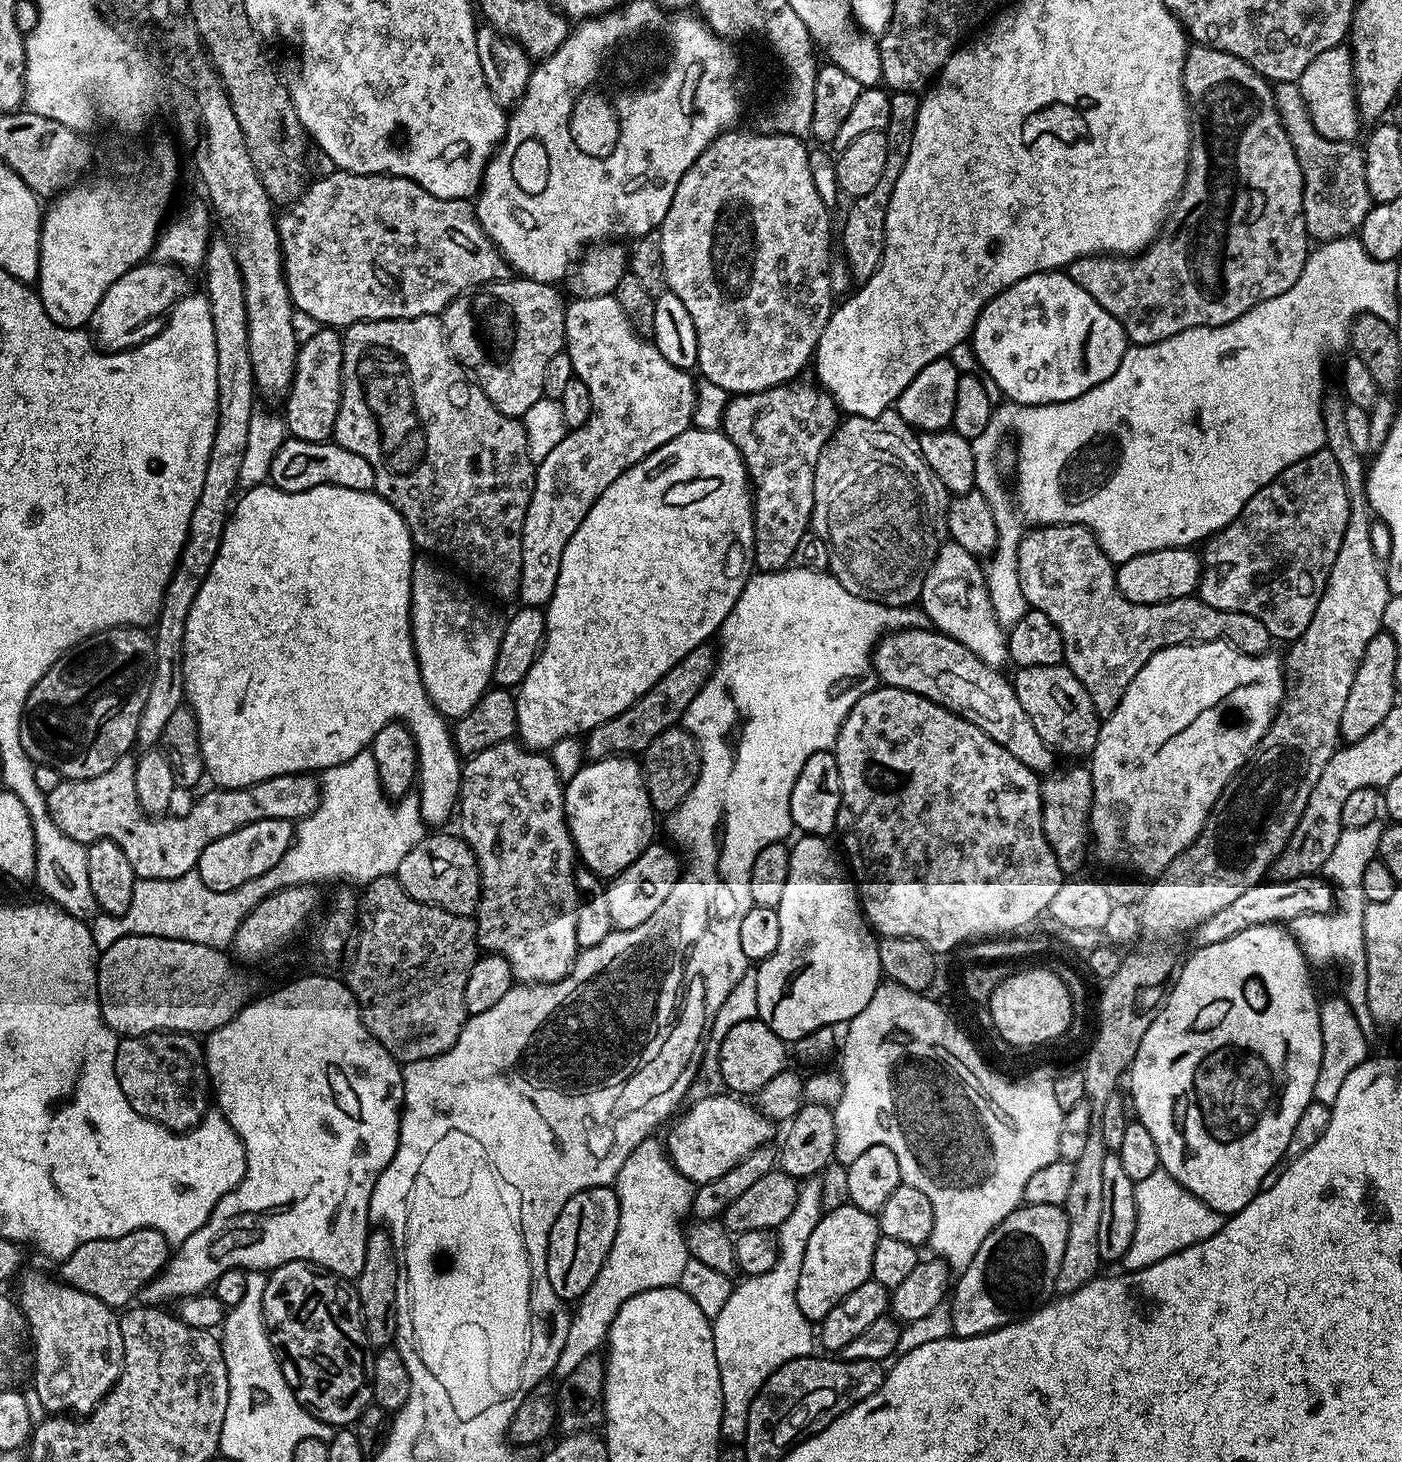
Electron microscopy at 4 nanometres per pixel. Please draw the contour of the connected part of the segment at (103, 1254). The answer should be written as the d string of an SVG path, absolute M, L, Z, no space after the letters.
M139 1228L118 1238L95 1240L78 1246L78 1250L59 1265L58 1276L65 1284L72 1284L86 1294L94 1294L94 1298L106 1302L114 1310L120 1310L139 1297L145 1286L168 1266L169 1259L167 1238L153 1228Z

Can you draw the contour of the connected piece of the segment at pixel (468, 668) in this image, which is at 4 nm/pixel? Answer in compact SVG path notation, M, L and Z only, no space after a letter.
M424 554L412 561L412 645L416 648L424 689L433 706L445 718L459 718L490 687L504 626L495 610L483 604L455 571L447 572L435 563L439 564Z

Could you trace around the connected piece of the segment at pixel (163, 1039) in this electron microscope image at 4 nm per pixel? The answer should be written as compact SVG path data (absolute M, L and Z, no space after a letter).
M147 1032L141 1036L123 1037L116 1046L116 1077L118 1086L122 1086L122 1094L126 1094L126 1102L130 1102L130 1106L134 1106L134 1110L138 1114L142 1114L147 1120L153 1120L166 1126L172 1132L188 1132L190 1129L198 1127L210 1107L210 1081L208 1068L204 1064L204 1049L201 1041L195 1035L187 1032Z

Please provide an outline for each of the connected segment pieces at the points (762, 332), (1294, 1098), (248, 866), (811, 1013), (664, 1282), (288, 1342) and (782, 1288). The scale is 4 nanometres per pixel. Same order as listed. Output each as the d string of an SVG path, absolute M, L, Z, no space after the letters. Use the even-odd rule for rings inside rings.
M729 130L716 139L682 174L682 182L674 190L674 198L670 202L670 210L666 210L666 218L658 229L662 246L662 266L667 291L682 298L682 306L694 318L694 330L698 334L698 372L703 379L714 382L714 386L722 386L730 394L741 392L761 392L779 384L795 381L804 367L809 367L818 342L822 338L822 330L832 317L834 293L832 291L832 242L834 246L834 228L828 217L829 205L822 202L820 188L812 177L812 164L808 161L808 148L805 141L798 136L787 136L777 132L759 130L760 132L736 132Z
M1278 924L1250 926L1250 930L1242 930L1242 934L1234 934L1234 938L1226 938L1226 942L1218 942L1214 946L1206 946L1205 948L1196 948L1193 953L1193 956L1188 960L1188 965L1185 968L1183 965L1178 972L1178 988L1181 988L1184 993L1179 996L1179 991L1173 990L1168 994L1167 1007L1169 1009L1180 1007L1180 1020L1176 1020L1175 1014L1168 1012L1169 1010L1162 1010L1156 1015L1155 1022L1150 1026L1150 1030L1146 1030L1146 1034L1138 1046L1138 1054L1132 1061L1130 1093L1134 1098L1134 1106L1137 1107L1139 1123L1144 1124L1146 1130L1150 1130L1154 1134L1154 1142L1158 1142L1162 1167L1182 1187L1190 1190L1195 1196L1199 1196L1201 1200L1205 1200L1209 1209L1239 1210L1246 1207L1252 1201L1253 1196L1261 1191L1262 1185L1269 1179L1268 1171L1276 1163L1281 1163L1288 1145L1287 1140L1290 1138L1298 1118L1302 1115L1302 1110L1306 1110L1306 1106L1313 1103L1314 1082L1318 1082L1318 1066L1322 1066L1321 1001L1316 1000L1316 988L1312 985L1313 969L1287 927ZM1199 988L1200 1000L1188 993L1196 992ZM1187 1048L1190 1055L1200 1056L1200 1080L1202 1083L1208 1084L1208 1092L1204 1088L1199 1088L1192 1080L1186 1081L1185 1084L1179 1084L1176 1081L1184 1080L1188 1076Z
M270 818L262 822L250 822L234 834L226 834L226 838L218 838L218 842L210 842L206 850L202 850L202 858L198 858L195 872L210 886L210 890L229 892L242 882L250 882L250 878L258 878L258 874L266 874L266 870L278 866L282 862L282 854L292 845L294 824L291 820Z
M804 834L799 838L801 840L796 845L793 843L790 848L790 874L788 875L788 881L782 893L782 902L778 909L780 921L782 922L782 938L778 942L778 950L774 950L774 954L770 954L764 960L759 961L758 967L755 969L756 981L758 982L757 1017L763 1024L770 1026L770 1030L774 1030L774 1034L778 1034L778 1038L782 1038L786 1042L798 1041L804 1035L810 1034L811 1031L818 1030L819 1027L840 1026L854 1019L858 1013L866 1010L870 998L874 998L877 988L882 983L880 959L878 958L878 936L875 931L870 930L868 921L864 919L864 910L860 907L860 897L855 883L851 879L844 880L843 872L846 872L845 861L841 859L838 852L838 857L836 857L835 850L828 845L829 841L823 836Z
M656 1138L643 1140L626 1158L622 1170L618 1170L614 1187L620 1199L618 1234L614 1234L610 1254L602 1270L598 1270L598 1278L594 1278L590 1290L580 1297L572 1312L570 1331L555 1370L560 1378L575 1370L582 1358L597 1355L605 1347L610 1326L627 1300L646 1290L677 1287L683 1272L690 1268L682 1225L684 1215L687 1217L692 1210L694 1185L672 1165L665 1145L663 1148Z
M291 1260L267 1273L262 1306L268 1337L280 1359L282 1374L305 1413L324 1424L355 1425L364 1408L373 1403L370 1368L366 1363L370 1345L364 1333L364 1316L360 1313L355 1287L318 1264Z
M810 1178L802 1185L795 1208L790 1212L786 1222L778 1229L778 1251L776 1261L766 1274L749 1276L741 1279L735 1285L722 1307L722 1312L712 1320L712 1337L714 1338L715 1357L718 1360L719 1377L722 1379L723 1410L720 1423L720 1435L723 1441L743 1443L746 1434L746 1424L749 1422L750 1403L757 1396L758 1390L778 1367L794 1358L811 1356L814 1352L814 1324L798 1310L798 1274L802 1274L802 1258L806 1254L806 1242L810 1242L810 1234L814 1234L814 1226L823 1216L823 1188L821 1179Z

